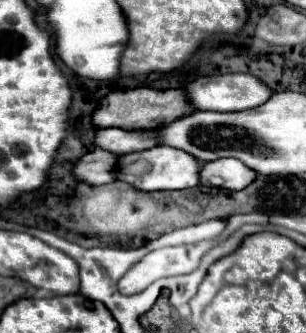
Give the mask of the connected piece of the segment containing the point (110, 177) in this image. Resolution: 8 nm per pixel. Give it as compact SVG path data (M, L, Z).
M96 149L92 153L86 153L74 167L74 175L78 181L90 183L90 185L104 185L114 183L114 171L118 169L118 157L110 151Z

